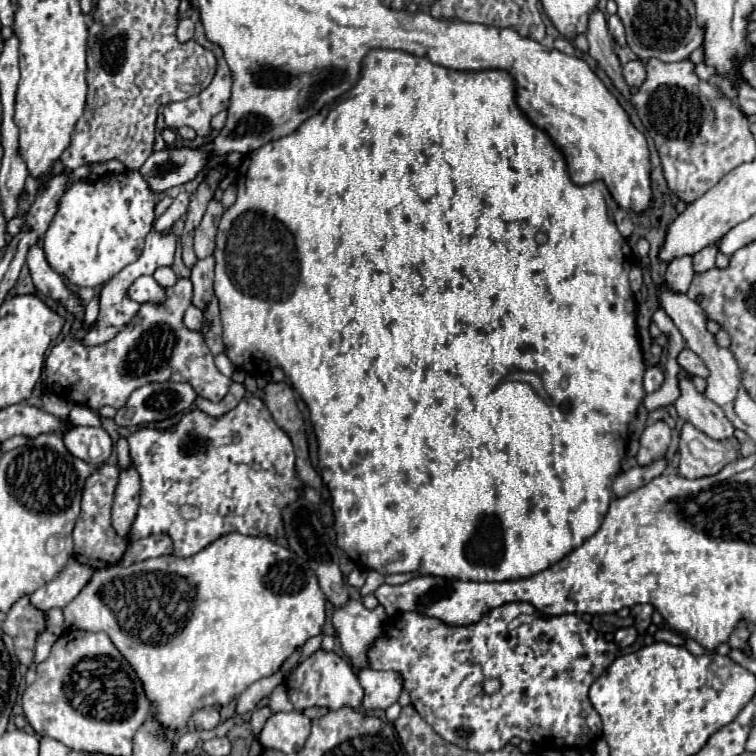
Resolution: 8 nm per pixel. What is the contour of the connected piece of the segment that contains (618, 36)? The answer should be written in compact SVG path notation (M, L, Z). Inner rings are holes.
M610 15L610 17L608 17L608 31L610 31L610 35L614 37L614 41L616 41L616 43L626 45L624 25L622 25L622 21L620 21L620 17L618 17L618 15Z

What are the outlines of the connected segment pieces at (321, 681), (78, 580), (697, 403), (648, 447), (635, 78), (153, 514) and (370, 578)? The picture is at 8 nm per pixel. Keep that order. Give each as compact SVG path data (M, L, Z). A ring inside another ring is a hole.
M324 649L314 651L310 657L298 663L296 669L290 673L290 681L286 677L286 687L288 687L288 695L296 711L302 711L306 707L340 709L344 705L358 709L364 697L364 691L360 689L360 683L356 681L356 673L352 671L348 659L344 659L342 655L334 651L324 651Z
M70 559L66 569L56 579L52 579L30 595L30 603L40 611L48 611L52 607L66 607L68 601L72 601L76 593L80 593L80 589L88 583L92 571L92 567L80 565L78 561Z
M680 369L678 373L680 397L676 399L676 411L682 419L690 421L702 433L708 433L712 439L728 439L734 435L732 423L724 417L722 409L716 409L712 401L708 401L702 393L696 391L688 373Z
M656 421L654 425L646 427L640 437L640 451L636 455L640 465L650 465L666 455L670 445L670 427L664 421Z
M628 61L624 65L624 79L630 87L640 87L646 79L646 69L644 69L644 63L642 61Z
M250 395L250 397L244 397L232 411L224 413L222 417L212 417L200 409L192 409L188 411L172 429L166 429L166 431L158 431L154 427L142 427L138 431L134 431L130 437L130 457L134 459L136 463L136 469L142 477L142 495L140 495L140 505L138 505L138 513L136 513L136 519L132 523L132 529L128 533L128 541L136 541L140 537L148 537L152 533L168 533L174 541L174 553L178 557L190 557L192 553L198 553L200 549L204 549L204 545L210 545L212 541L216 541L216 537L222 537L224 533L242 533L242 535L268 535L268 537L284 537L286 531L284 531L284 525L282 525L282 509L286 505L290 505L292 501L296 501L300 497L300 479L294 471L294 449L292 449L292 441L290 437L274 423L272 415L268 413L264 401L256 395Z
M369 570L367 573L367 578L360 589L360 595L361 597L364 597L369 594L373 594L375 590L384 583L384 576L380 573L378 573L375 570Z

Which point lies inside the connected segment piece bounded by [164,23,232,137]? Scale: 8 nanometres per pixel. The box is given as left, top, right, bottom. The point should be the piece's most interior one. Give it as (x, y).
(196, 112)

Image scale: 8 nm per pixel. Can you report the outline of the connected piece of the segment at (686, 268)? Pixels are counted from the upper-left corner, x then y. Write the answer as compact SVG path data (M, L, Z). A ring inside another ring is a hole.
M676 257L676 259L672 259L668 263L666 275L664 275L668 285L672 285L672 289L676 289L676 293L686 293L688 285L692 283L692 277L694 277L692 257Z

